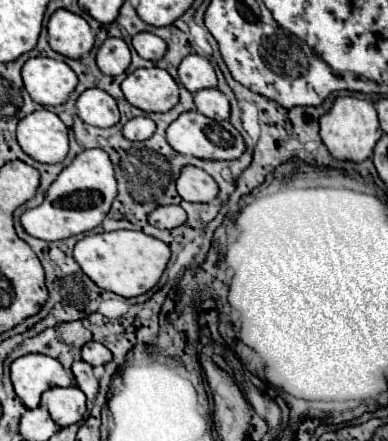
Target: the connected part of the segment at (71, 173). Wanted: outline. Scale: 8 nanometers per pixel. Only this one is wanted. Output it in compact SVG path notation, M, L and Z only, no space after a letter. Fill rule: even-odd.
M101 148L83 150L51 184L43 204L23 212L21 224L31 236L41 240L63 240L69 236L77 236L81 232L93 230L103 222L115 196L117 180L109 154Z

